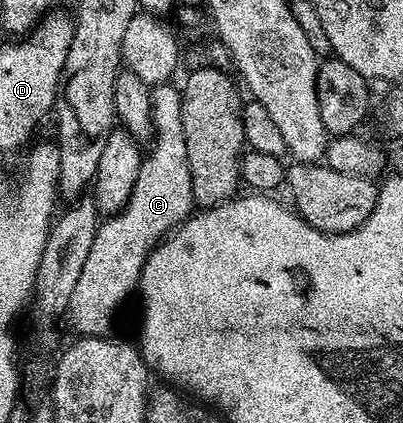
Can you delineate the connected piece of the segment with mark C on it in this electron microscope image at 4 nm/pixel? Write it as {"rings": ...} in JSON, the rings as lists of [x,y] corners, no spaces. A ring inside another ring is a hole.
{"rings":[[[172,82],[156,84],[151,90],[151,101],[153,102],[153,134],[151,144],[153,148],[148,148],[147,154],[142,158],[141,168],[139,169],[139,178],[135,181],[135,189],[131,189],[131,197],[127,201],[125,208],[118,215],[110,215],[98,226],[95,233],[95,241],[91,241],[91,253],[87,253],[87,262],[83,265],[83,273],[79,273],[79,282],[75,284],[75,293],[71,293],[67,319],[73,322],[73,327],[82,336],[88,337],[94,333],[100,332],[100,327],[105,327],[121,311],[121,306],[129,299],[129,294],[138,290],[141,281],[141,270],[145,268],[145,263],[149,259],[149,252],[165,238],[166,235],[177,230],[190,215],[194,214],[195,204],[193,202],[193,186],[191,185],[191,165],[187,165],[187,141],[183,137],[183,105],[181,104],[182,88],[173,87]]]}

